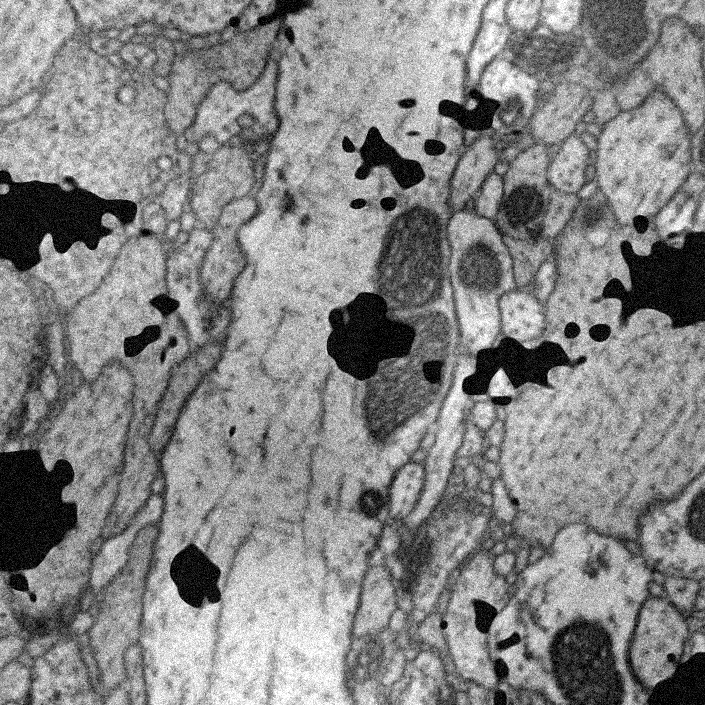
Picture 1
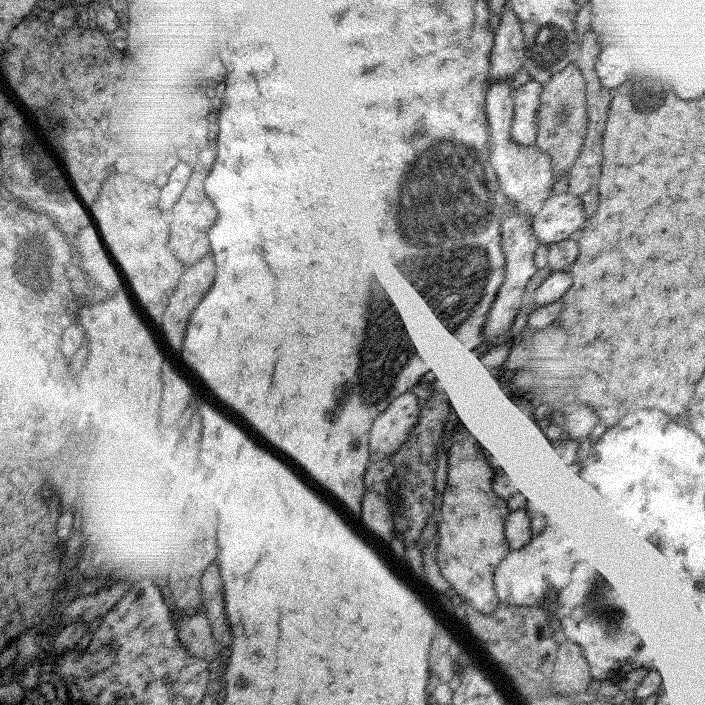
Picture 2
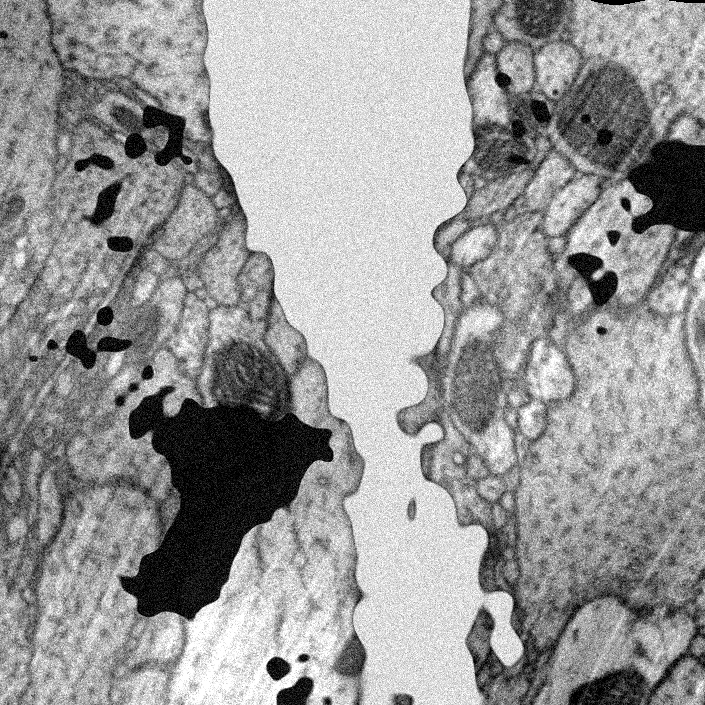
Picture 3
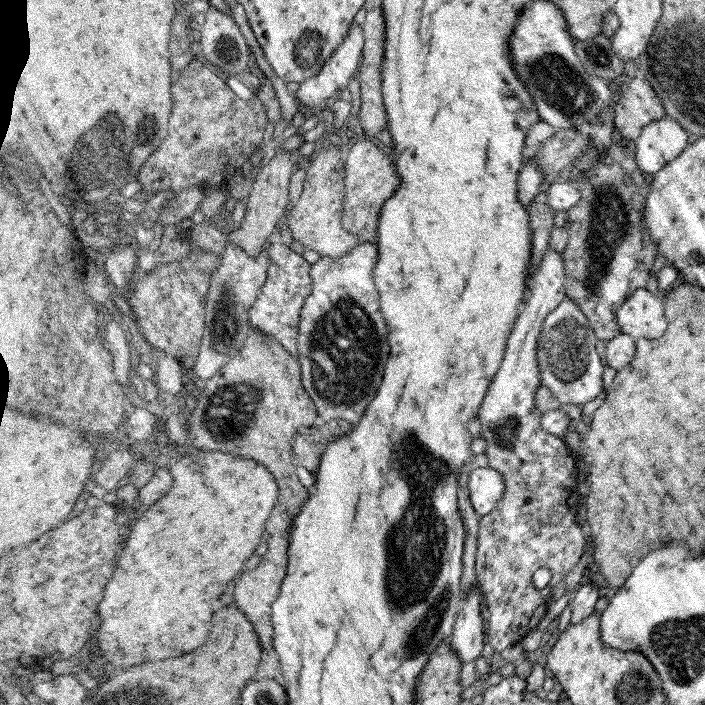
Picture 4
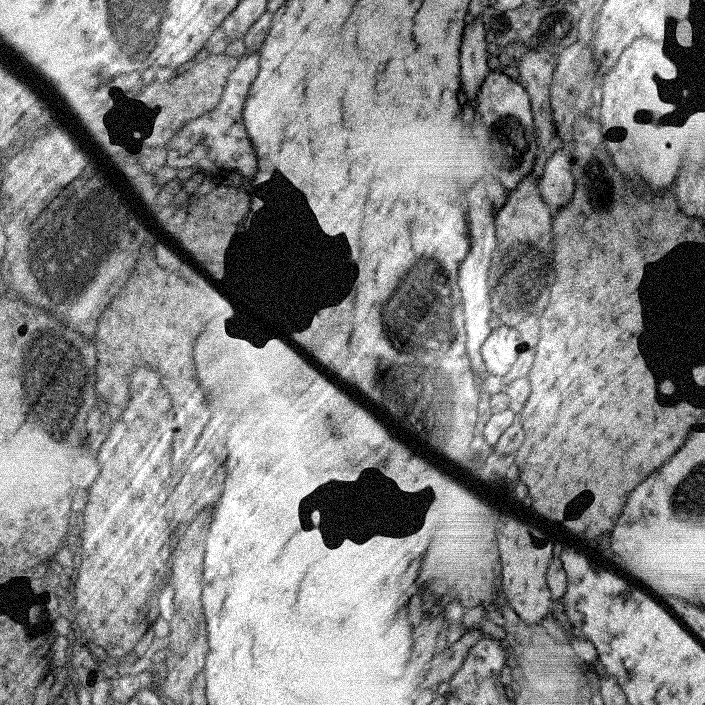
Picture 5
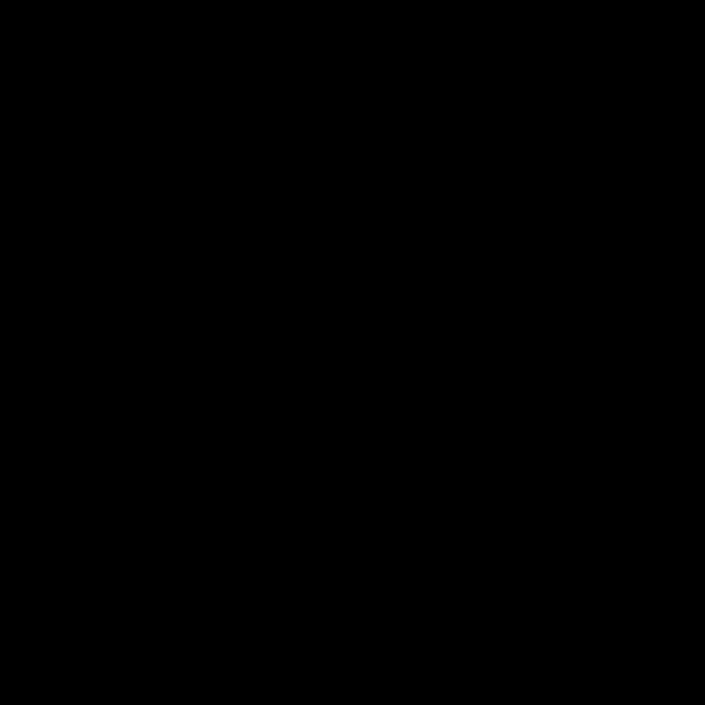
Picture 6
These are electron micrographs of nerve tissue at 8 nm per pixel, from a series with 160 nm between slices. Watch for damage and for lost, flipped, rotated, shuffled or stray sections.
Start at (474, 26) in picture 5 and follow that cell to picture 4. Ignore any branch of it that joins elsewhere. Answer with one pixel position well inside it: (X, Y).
(534, 526)

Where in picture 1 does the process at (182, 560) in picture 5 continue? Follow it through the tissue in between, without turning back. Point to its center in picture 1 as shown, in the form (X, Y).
(119, 626)

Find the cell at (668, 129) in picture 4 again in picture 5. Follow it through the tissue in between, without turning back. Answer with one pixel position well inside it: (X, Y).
(559, 185)

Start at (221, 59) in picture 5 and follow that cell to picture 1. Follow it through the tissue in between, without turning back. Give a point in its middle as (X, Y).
(242, 61)

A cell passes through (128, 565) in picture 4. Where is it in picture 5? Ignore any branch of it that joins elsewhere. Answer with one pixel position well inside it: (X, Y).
(126, 559)

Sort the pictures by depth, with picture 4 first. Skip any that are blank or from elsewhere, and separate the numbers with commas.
4, 3, 1, 2, 5

